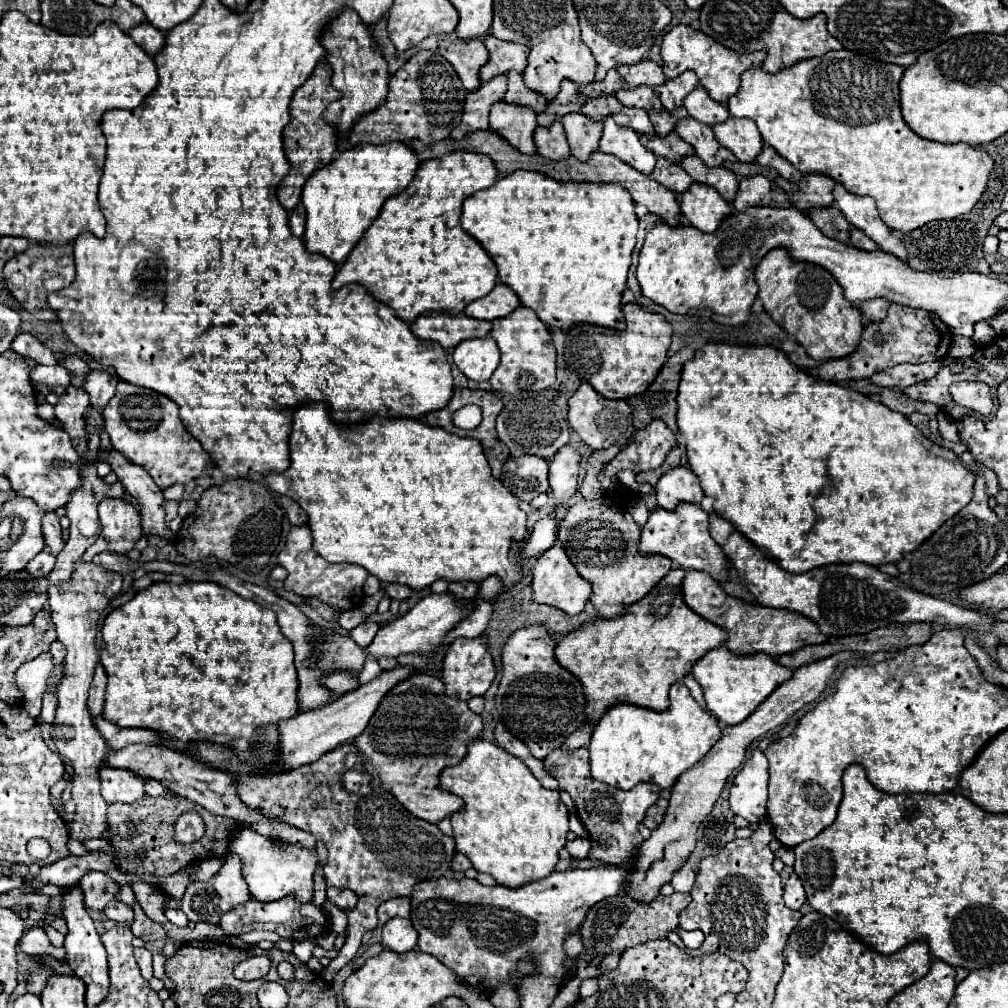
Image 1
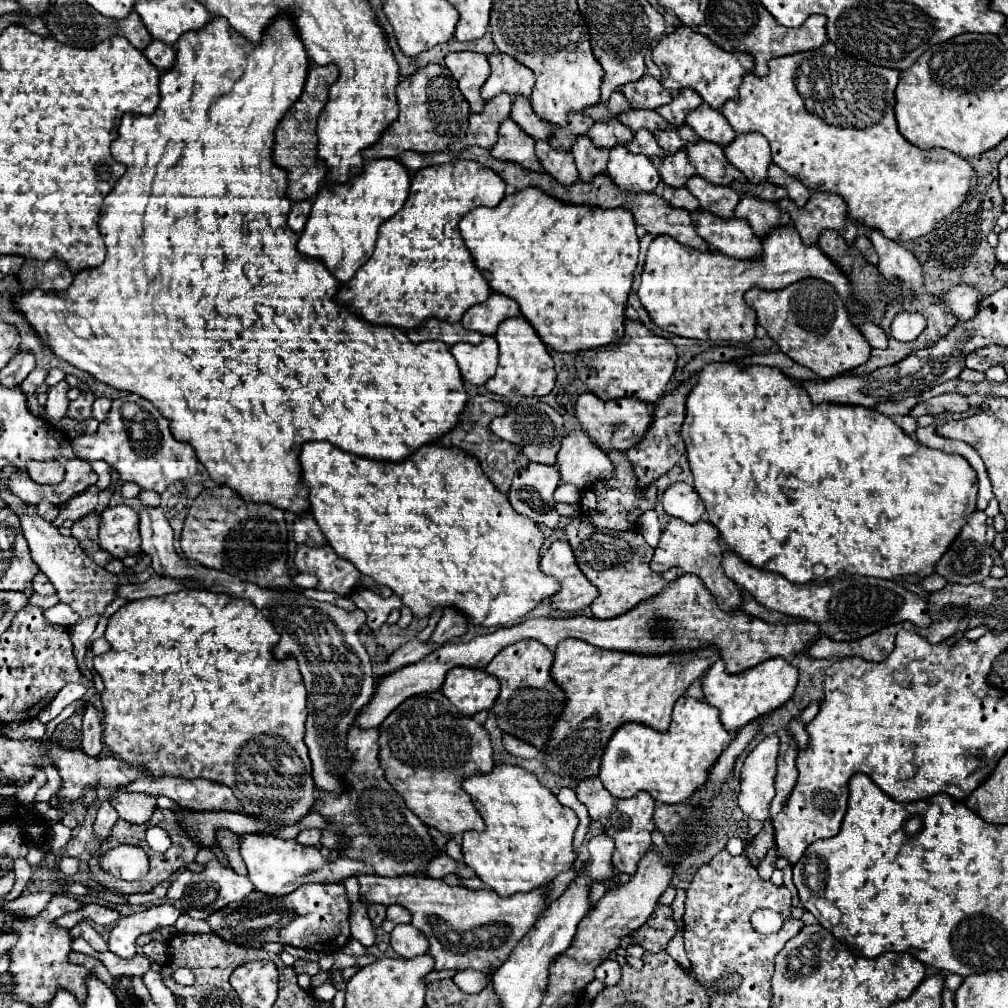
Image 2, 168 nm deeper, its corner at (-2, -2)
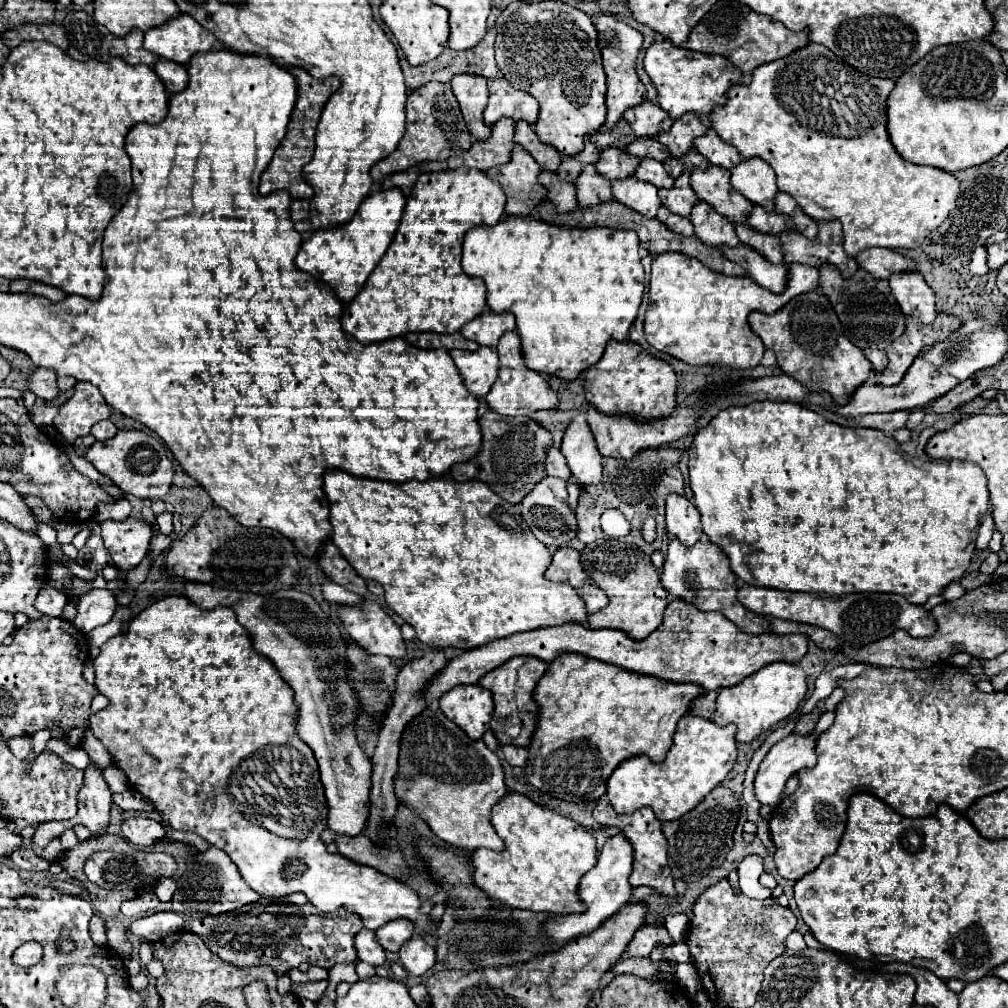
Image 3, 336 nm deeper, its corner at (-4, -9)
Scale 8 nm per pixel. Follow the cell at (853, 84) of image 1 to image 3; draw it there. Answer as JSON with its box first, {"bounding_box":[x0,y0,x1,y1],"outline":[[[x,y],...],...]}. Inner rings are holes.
{"bounding_box":[711,43,959,257],"outline":[[[809,43],[797,51],[793,51],[791,55],[759,65],[753,73],[751,73],[751,85],[733,85],[727,91],[727,103],[715,107],[715,111],[711,113],[711,129],[729,145],[733,145],[739,155],[743,159],[753,159],[759,157],[765,163],[769,163],[777,175],[777,187],[783,193],[789,193],[799,207],[803,209],[803,213],[807,213],[811,219],[815,221],[841,221],[843,225],[843,235],[845,235],[845,253],[849,257],[857,257],[859,251],[869,249],[869,247],[885,247],[885,249],[915,249],[921,245],[921,241],[935,229],[939,227],[947,215],[955,209],[955,201],[959,197],[959,181],[941,169],[935,167],[919,167],[913,165],[905,159],[901,159],[897,155],[897,151],[893,149],[889,135],[887,135],[887,97],[895,87],[893,79],[877,79],[877,77],[869,77],[865,73],[859,73],[857,69],[853,69],[851,65],[847,65],[845,61],[841,61],[833,51],[829,51],[825,45],[819,43]]]}

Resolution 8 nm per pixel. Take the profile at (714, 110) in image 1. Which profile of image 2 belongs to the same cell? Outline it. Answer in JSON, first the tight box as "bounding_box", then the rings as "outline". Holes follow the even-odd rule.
{"bounding_box":[685,104,735,146],"outline":[[[701,104],[693,112],[689,112],[685,122],[695,130],[699,138],[721,146],[727,146],[735,138],[735,132],[733,128],[729,128],[729,122],[721,116],[719,110],[709,108],[709,104]]]}

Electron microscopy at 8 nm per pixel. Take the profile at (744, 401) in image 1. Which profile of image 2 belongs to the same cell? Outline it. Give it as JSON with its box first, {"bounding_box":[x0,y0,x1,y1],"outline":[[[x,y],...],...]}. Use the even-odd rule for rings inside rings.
{"bounding_box":[681,362,977,584],"outline":[[[711,362],[697,374],[697,384],[691,388],[687,402],[687,414],[681,428],[681,436],[687,448],[687,460],[693,474],[693,486],[705,502],[711,524],[721,532],[727,546],[737,552],[745,562],[777,572],[795,584],[817,581],[825,582],[837,575],[863,574],[879,578],[899,578],[899,576],[919,576],[925,578],[933,574],[935,562],[949,548],[951,540],[959,534],[961,526],[967,522],[969,514],[975,510],[977,498],[977,474],[969,462],[959,454],[945,454],[943,450],[933,450],[909,434],[905,434],[889,416],[879,414],[865,406],[839,406],[839,404],[813,404],[809,394],[799,382],[789,380],[783,372],[771,366],[743,366],[739,362]]]}

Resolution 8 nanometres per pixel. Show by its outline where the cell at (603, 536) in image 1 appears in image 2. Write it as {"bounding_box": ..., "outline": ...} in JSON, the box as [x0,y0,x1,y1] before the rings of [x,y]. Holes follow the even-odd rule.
{"bounding_box":[563,518,679,618],"outline":[[[581,518],[571,520],[563,528],[563,534],[567,542],[573,548],[573,554],[577,558],[577,564],[585,578],[599,590],[599,598],[593,600],[591,610],[595,618],[615,618],[631,608],[635,608],[639,602],[655,598],[667,584],[679,578],[679,570],[671,568],[663,574],[657,574],[649,568],[653,548],[645,542],[643,534],[639,530],[629,532],[617,532],[609,528],[597,528],[595,524],[589,524]]]}

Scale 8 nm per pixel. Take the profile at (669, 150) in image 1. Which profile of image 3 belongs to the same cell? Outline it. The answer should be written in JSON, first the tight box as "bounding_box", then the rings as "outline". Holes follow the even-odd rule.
{"bounding_box":[659,171,697,217],"outline":[[[683,171],[683,175],[675,179],[673,189],[659,189],[661,203],[671,213],[681,215],[681,217],[689,217],[691,215],[691,207],[697,203],[697,195],[689,187],[689,175],[691,175],[691,171]]]}

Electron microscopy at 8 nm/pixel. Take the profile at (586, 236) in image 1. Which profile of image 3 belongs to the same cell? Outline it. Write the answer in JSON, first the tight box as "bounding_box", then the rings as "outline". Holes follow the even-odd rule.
{"bounding_box":[461,217,643,381],"outline":[[[505,217],[503,221],[499,221],[495,227],[473,227],[463,241],[463,259],[461,259],[461,267],[469,277],[481,277],[485,281],[487,287],[487,307],[493,313],[513,313],[517,319],[517,333],[521,339],[521,351],[523,351],[523,359],[525,365],[537,373],[543,375],[555,375],[563,381],[573,381],[577,379],[577,375],[595,365],[603,351],[605,345],[615,339],[615,341],[625,341],[629,335],[629,327],[633,325],[633,321],[637,319],[637,311],[641,305],[641,297],[643,297],[643,265],[641,265],[641,257],[639,257],[639,239],[635,235],[635,231],[611,231],[607,227],[591,227],[591,229],[569,229],[569,227],[555,227],[549,223],[543,223],[539,219],[533,217]]]}

